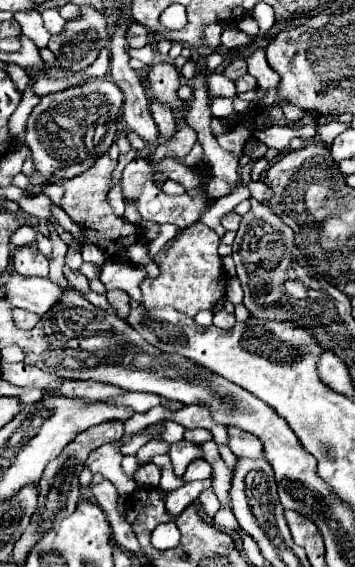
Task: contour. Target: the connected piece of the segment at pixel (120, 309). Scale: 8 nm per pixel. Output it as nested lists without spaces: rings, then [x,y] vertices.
[[[115,289],[107,291],[106,297],[109,299],[109,303],[113,305],[113,309],[108,310],[108,312],[115,311],[117,315],[121,315],[121,319],[125,319],[129,309],[131,309],[129,307],[129,295],[123,290]]]

